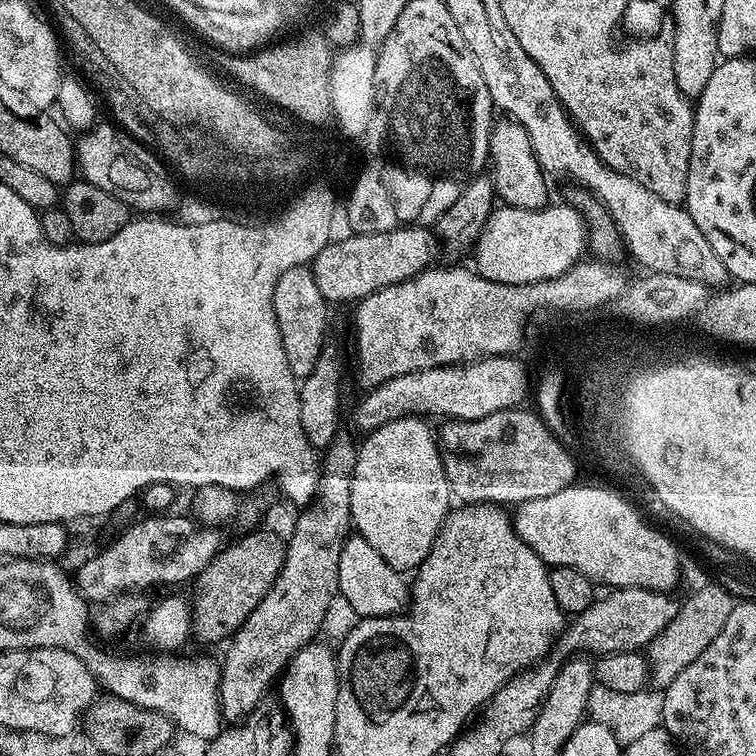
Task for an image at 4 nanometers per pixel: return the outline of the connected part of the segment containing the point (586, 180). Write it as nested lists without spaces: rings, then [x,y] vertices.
[[[522,46],[516,48],[516,94],[512,94],[506,106],[508,109],[503,115],[526,130],[532,153],[538,158],[545,173],[549,177],[569,180],[577,184],[577,189],[595,196],[612,215],[626,252],[644,270],[649,273],[678,274],[678,278],[690,278],[709,286],[729,279],[726,266],[722,266],[722,258],[710,250],[710,242],[706,242],[702,230],[694,226],[694,218],[690,218],[690,214],[680,204],[671,204],[650,194],[642,182],[608,165],[591,144],[582,138],[554,94],[546,74],[542,74],[534,58],[530,58]]]

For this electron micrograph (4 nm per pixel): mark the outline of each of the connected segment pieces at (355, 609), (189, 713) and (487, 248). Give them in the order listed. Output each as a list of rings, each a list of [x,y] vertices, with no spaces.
[[[359,534],[347,537],[338,558],[339,599],[344,599],[347,606],[357,617],[395,616],[405,611],[410,600],[410,584],[396,569],[391,568],[370,542]]]
[[[89,654],[83,657],[83,661],[97,685],[103,691],[105,688],[109,697],[162,714],[181,733],[211,742],[222,731],[221,665],[217,661],[215,664],[208,656],[180,655],[184,654],[162,654],[156,658],[158,660],[118,660],[114,656]]]
[[[569,203],[554,204],[534,210],[508,205],[493,209],[476,238],[479,275],[496,284],[533,284],[558,278],[581,263],[586,256],[584,217]]]

